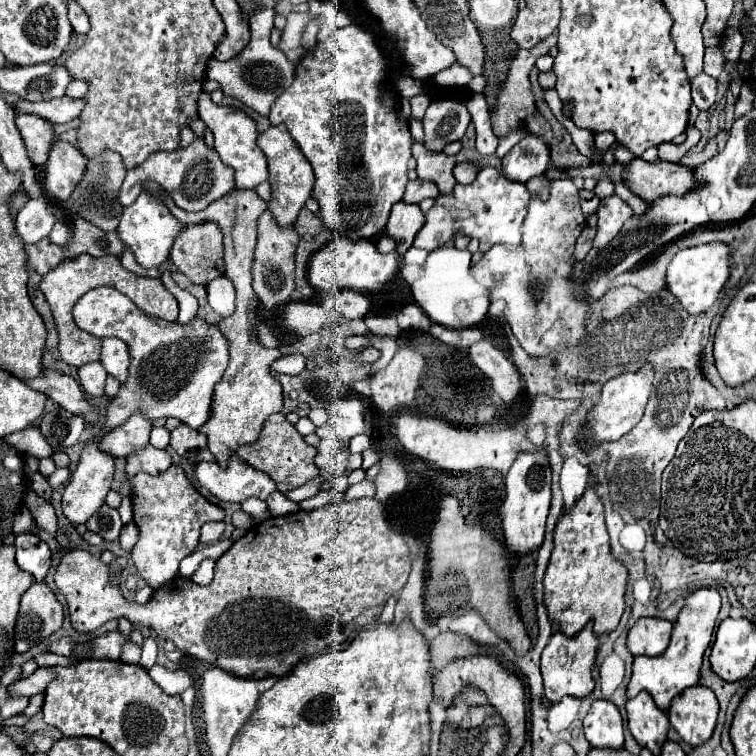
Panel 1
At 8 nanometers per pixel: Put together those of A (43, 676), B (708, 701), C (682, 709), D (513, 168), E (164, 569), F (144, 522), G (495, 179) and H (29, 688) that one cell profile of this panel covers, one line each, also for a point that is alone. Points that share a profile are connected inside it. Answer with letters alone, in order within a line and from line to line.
A H
B C
D
E F
G

